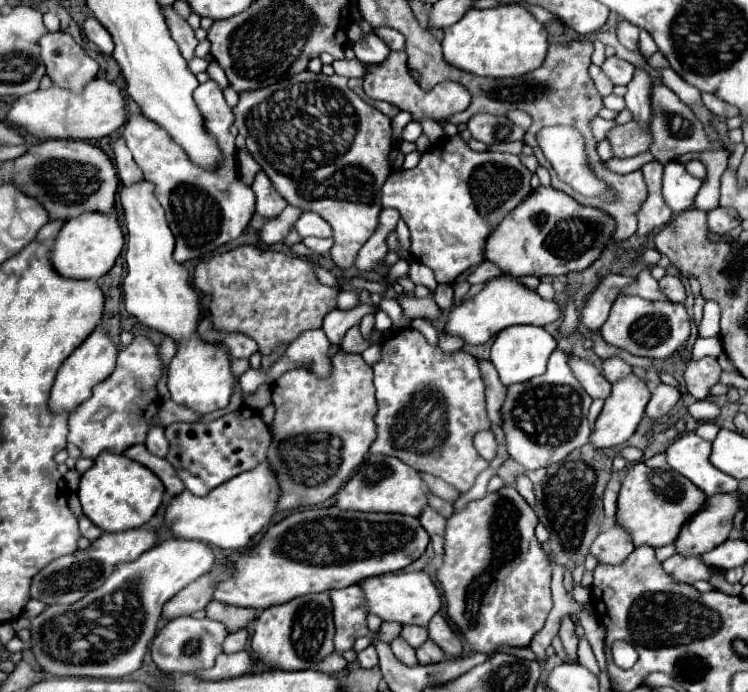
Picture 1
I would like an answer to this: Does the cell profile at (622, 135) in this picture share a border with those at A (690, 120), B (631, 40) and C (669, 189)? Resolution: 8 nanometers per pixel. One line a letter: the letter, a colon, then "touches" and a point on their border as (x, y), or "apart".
A: touches (652, 138)
B: apart
C: apart

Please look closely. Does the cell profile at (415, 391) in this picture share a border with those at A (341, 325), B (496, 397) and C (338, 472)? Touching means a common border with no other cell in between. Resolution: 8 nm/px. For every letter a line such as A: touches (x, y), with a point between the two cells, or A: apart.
A: apart
B: touches (484, 391)
C: touches (377, 408)

